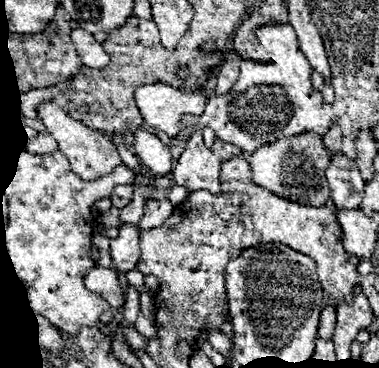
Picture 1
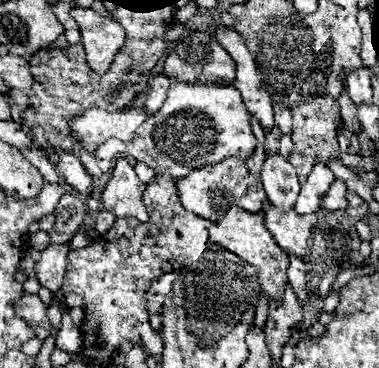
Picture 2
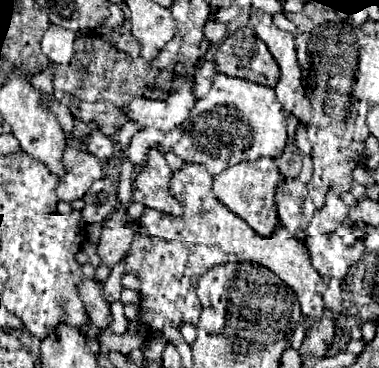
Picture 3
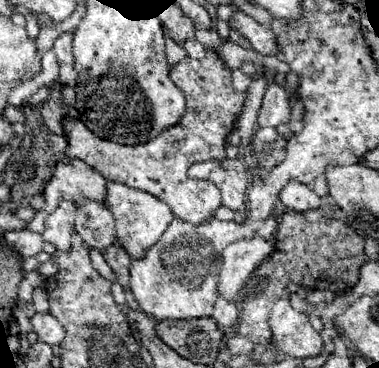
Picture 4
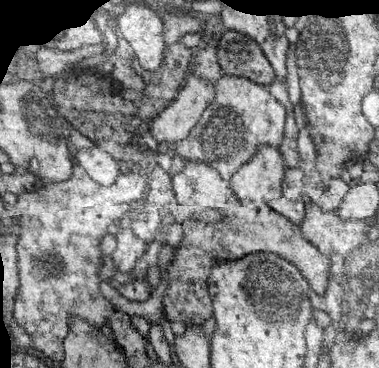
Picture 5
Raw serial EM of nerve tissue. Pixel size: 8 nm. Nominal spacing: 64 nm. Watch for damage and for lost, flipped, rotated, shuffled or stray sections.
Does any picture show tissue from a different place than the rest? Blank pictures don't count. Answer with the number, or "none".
none

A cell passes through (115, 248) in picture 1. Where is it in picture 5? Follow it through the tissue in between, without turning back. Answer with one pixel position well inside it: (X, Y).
(130, 250)

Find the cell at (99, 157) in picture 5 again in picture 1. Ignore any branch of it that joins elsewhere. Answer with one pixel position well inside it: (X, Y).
(149, 149)

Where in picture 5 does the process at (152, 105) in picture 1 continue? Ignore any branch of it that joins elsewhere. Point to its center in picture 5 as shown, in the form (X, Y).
(177, 121)

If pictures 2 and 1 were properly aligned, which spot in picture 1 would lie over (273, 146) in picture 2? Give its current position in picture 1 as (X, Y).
(335, 138)

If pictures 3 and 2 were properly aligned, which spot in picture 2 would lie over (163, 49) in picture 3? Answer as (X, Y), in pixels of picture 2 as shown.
(116, 58)

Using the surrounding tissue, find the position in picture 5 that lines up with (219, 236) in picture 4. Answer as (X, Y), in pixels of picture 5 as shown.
(188, 152)

